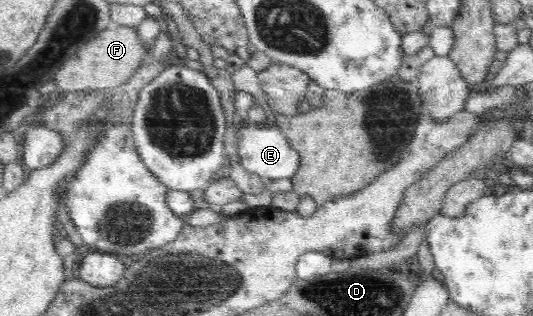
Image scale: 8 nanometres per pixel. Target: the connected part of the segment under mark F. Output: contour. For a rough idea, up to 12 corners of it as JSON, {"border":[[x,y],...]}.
{"border":[[137,27],[103,30],[53,80],[59,94],[110,91],[148,52]]}

